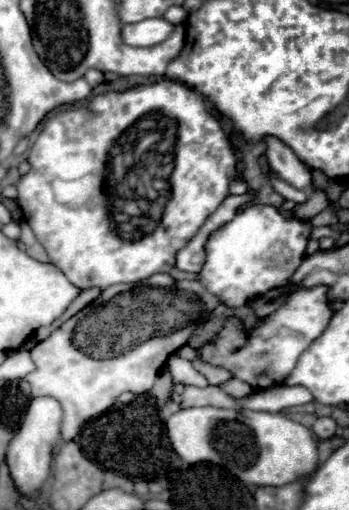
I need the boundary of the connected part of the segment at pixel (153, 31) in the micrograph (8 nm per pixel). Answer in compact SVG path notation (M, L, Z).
M164 17L144 19L134 25L124 25L122 39L132 47L152 47L158 45L160 41L166 41L172 35L172 29L176 27Z

